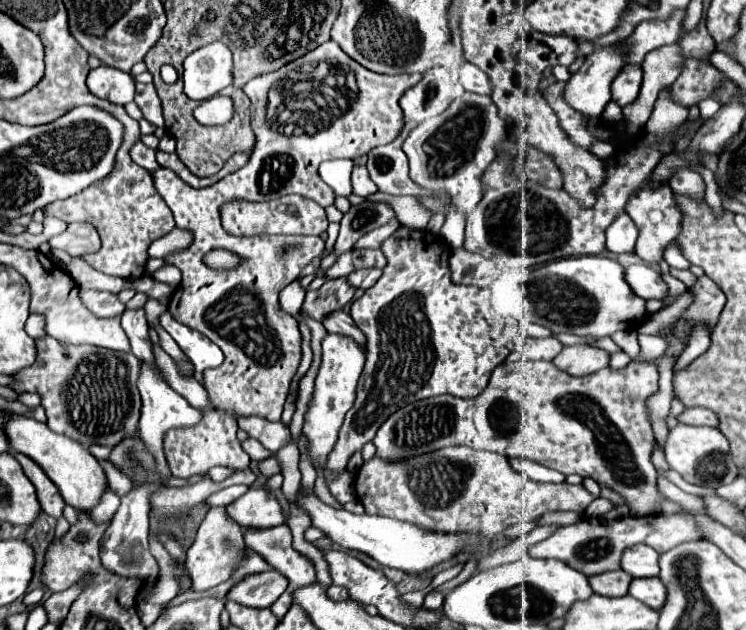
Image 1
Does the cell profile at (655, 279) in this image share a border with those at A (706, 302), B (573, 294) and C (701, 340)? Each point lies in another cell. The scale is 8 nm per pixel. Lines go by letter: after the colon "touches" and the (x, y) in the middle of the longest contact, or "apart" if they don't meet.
A: apart
B: touches (630, 286)
C: apart

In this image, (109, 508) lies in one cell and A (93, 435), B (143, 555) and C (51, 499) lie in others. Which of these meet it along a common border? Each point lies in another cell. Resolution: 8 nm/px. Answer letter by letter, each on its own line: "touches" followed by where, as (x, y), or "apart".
A: apart
B: touches (116, 510)
C: apart

